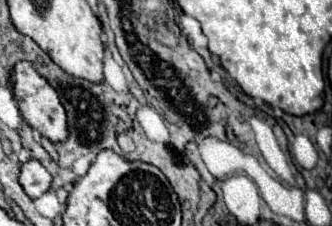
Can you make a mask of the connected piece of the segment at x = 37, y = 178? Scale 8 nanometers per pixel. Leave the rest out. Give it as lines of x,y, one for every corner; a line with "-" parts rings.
30,159
22,165
20,169
20,183
24,187
24,191
32,197
38,199
40,195
44,195
50,189
52,183
52,175
42,167
40,161

